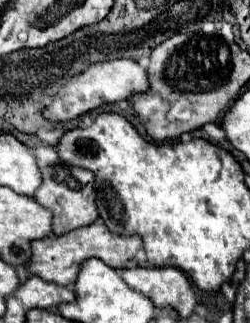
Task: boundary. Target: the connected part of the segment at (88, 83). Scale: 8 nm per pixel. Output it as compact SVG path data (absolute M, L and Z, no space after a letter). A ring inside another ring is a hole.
M116 59L110 63L94 63L90 65L82 75L70 79L52 99L52 103L44 109L44 117L50 121L70 121L76 119L82 113L88 113L92 109L98 109L106 103L114 103L120 99L128 99L134 93L146 93L150 87L148 73L132 59Z

